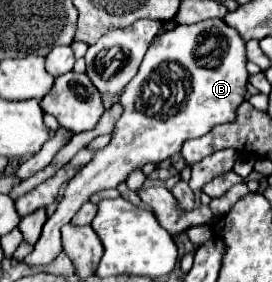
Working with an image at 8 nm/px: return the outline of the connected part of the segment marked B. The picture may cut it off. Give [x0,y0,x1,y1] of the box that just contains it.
[23,18,249,266]

